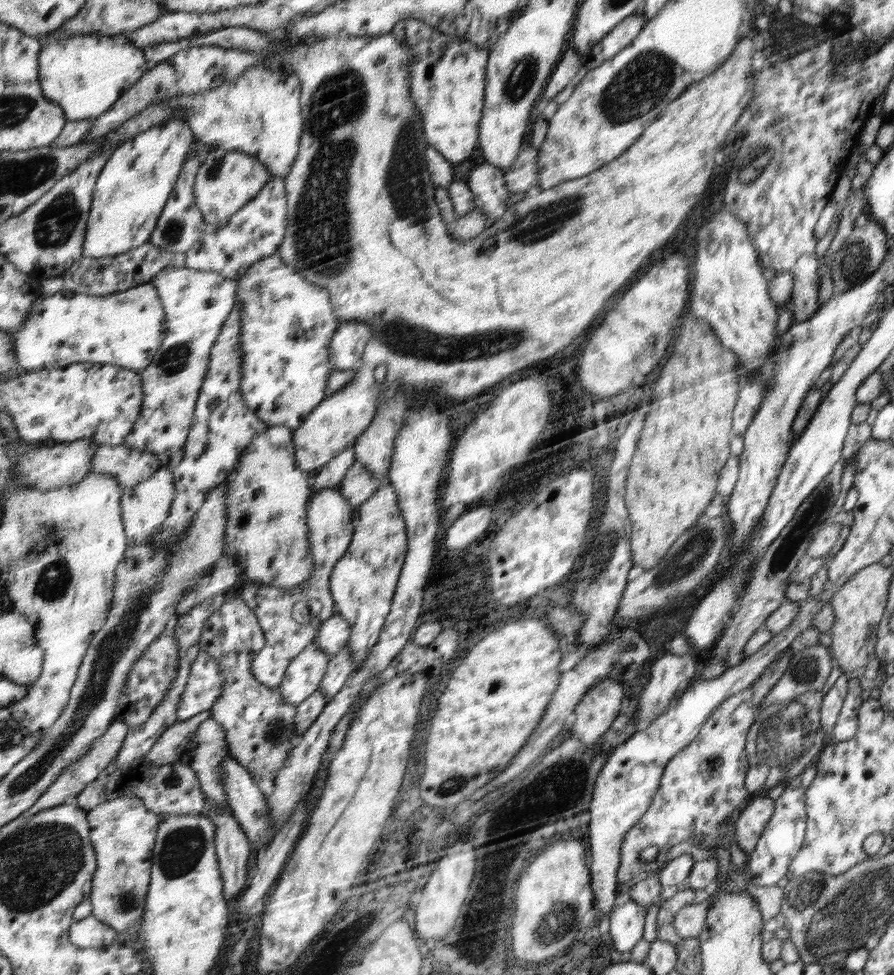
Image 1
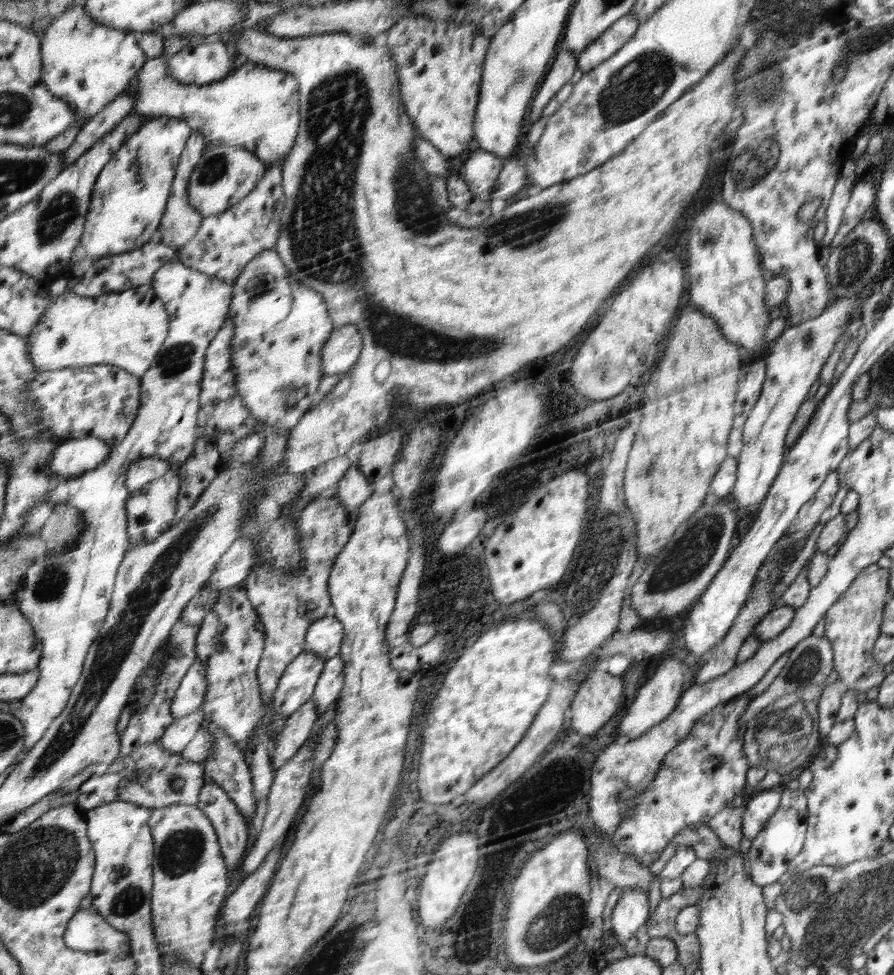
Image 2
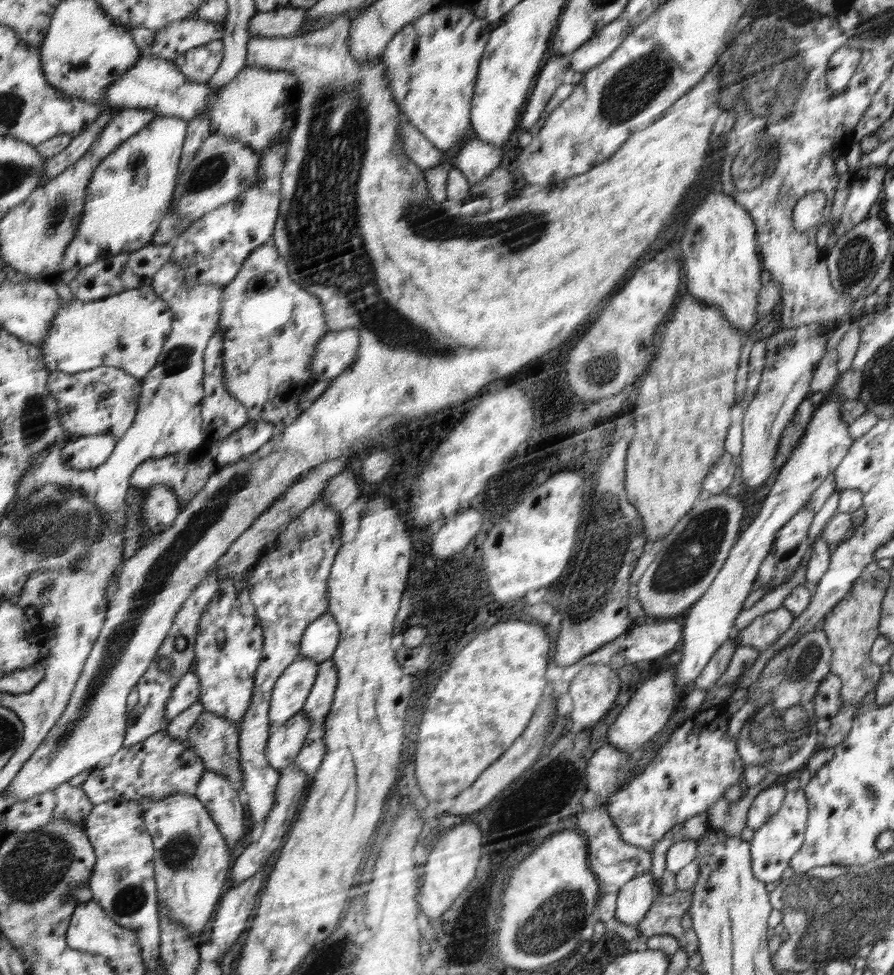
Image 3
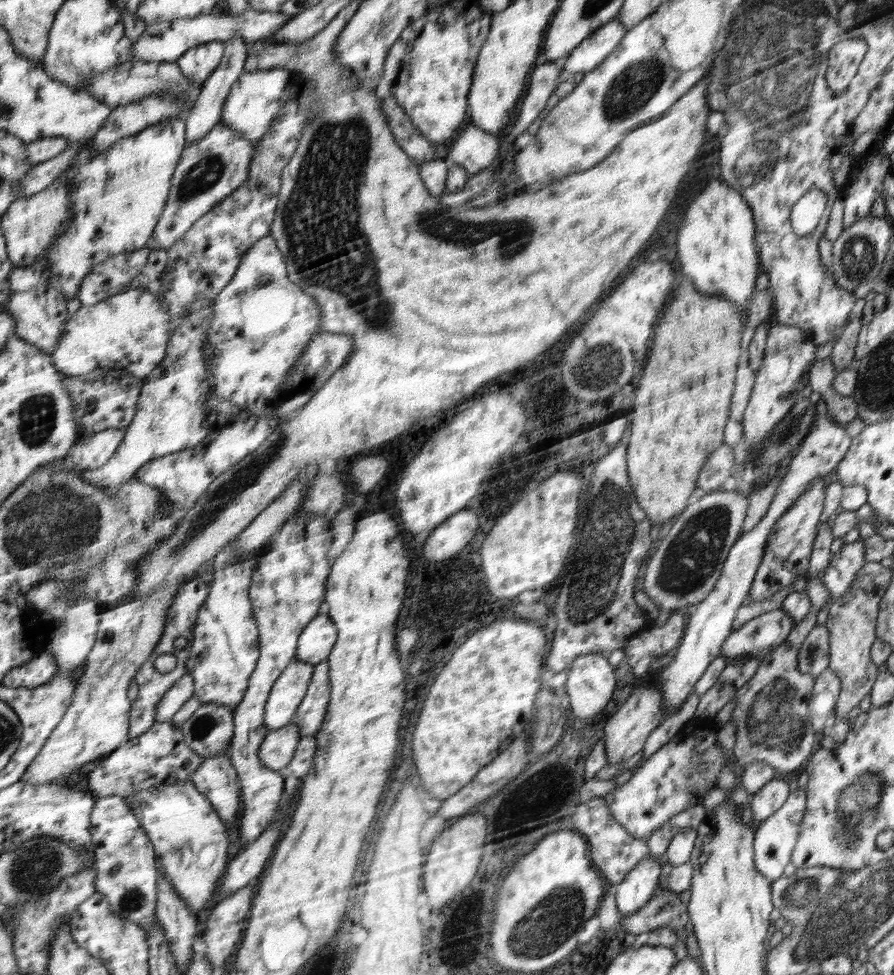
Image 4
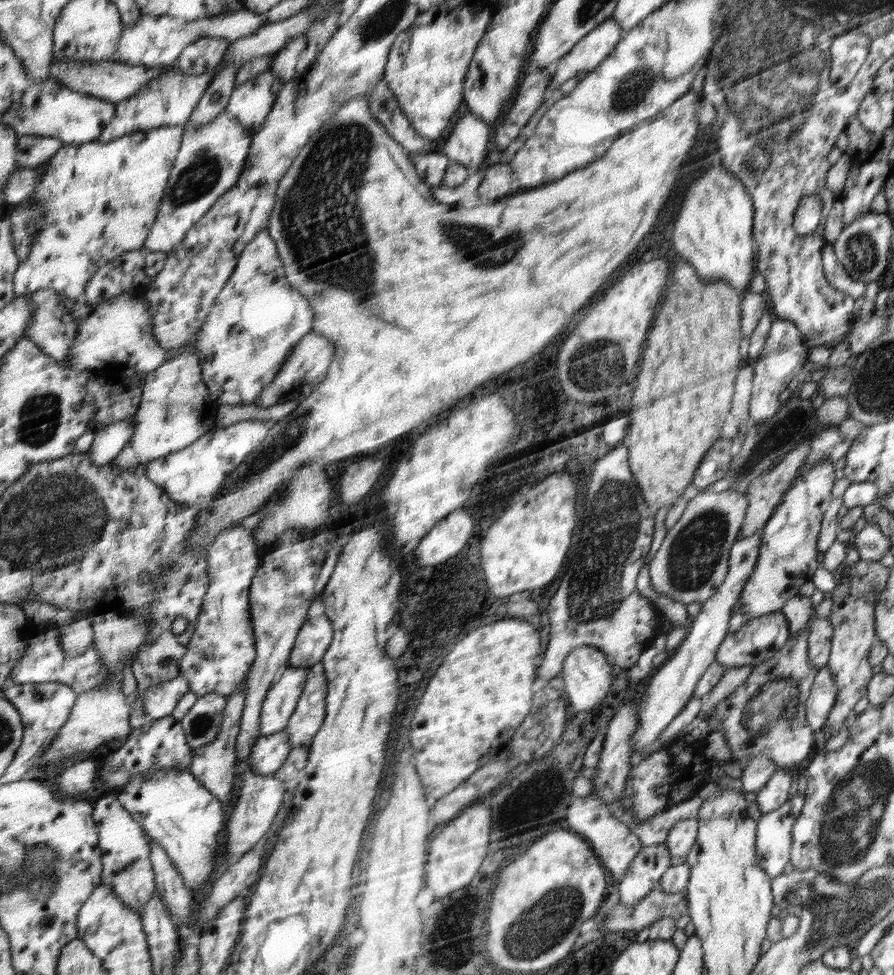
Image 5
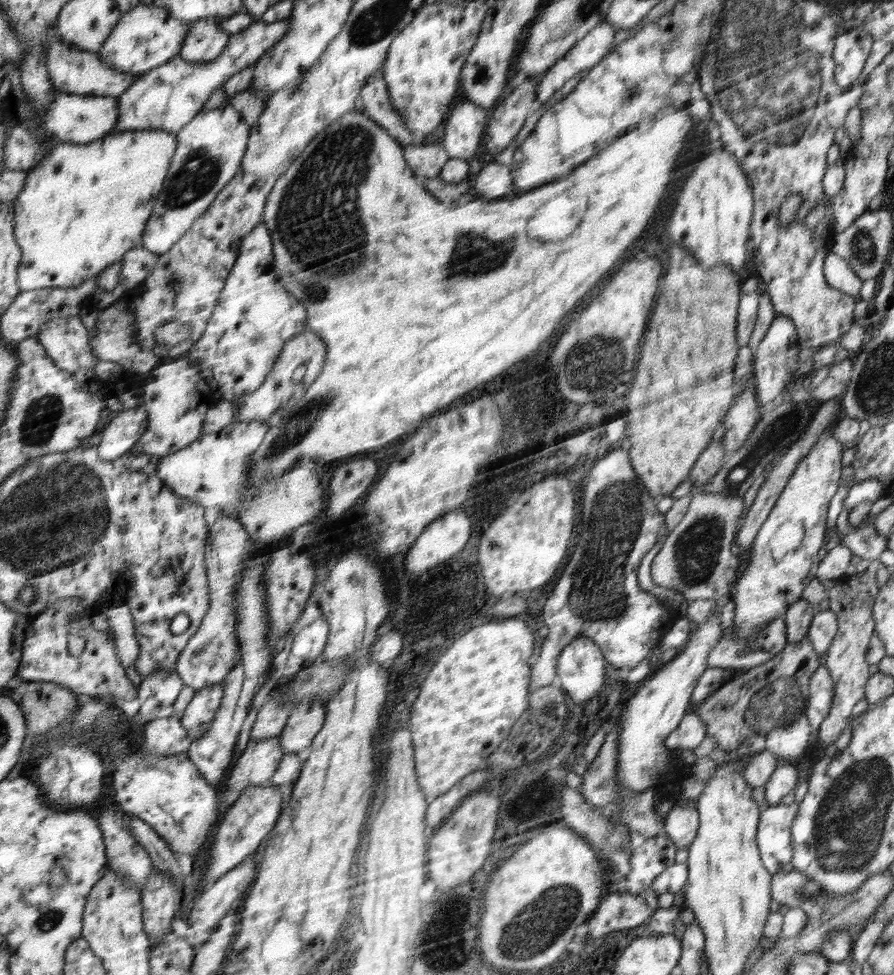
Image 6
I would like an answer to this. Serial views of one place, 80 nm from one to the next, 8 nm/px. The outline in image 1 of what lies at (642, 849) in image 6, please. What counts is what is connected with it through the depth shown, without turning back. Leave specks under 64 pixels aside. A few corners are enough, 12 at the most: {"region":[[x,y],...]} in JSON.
{"region":[[632,898],[610,914],[610,937],[624,958],[643,939],[647,909]]}

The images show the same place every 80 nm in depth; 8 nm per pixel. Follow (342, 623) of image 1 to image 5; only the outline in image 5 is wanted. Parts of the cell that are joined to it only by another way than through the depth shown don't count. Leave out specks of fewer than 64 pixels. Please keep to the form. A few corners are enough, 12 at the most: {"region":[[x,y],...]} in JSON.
{"region":[[325,614],[308,620],[297,636],[289,667],[320,663],[332,642]]}

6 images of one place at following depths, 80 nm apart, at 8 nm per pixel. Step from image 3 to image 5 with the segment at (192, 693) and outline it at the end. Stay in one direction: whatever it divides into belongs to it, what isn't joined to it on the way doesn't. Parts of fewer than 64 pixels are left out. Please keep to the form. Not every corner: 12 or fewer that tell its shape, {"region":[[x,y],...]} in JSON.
{"region":[[185,676],[145,692],[145,724],[170,716],[190,689]]}

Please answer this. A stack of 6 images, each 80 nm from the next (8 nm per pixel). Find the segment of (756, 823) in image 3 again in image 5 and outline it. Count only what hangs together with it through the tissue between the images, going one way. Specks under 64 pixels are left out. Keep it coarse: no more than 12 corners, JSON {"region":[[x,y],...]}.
{"region":[[778,768],[757,792],[761,814],[788,800],[792,780]]}

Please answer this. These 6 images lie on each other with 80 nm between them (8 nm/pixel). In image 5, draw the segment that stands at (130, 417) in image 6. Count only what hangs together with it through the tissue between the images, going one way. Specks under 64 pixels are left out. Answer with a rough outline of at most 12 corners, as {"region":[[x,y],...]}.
{"region":[[134,418],[96,433],[92,465],[117,459],[135,432]]}

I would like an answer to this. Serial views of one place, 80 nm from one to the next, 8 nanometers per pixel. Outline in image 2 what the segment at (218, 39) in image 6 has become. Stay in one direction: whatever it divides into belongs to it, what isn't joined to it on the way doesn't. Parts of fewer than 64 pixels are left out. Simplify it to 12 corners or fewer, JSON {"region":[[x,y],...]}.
{"region":[[200,42],[167,60],[181,84],[220,82],[233,72],[229,50]]}

